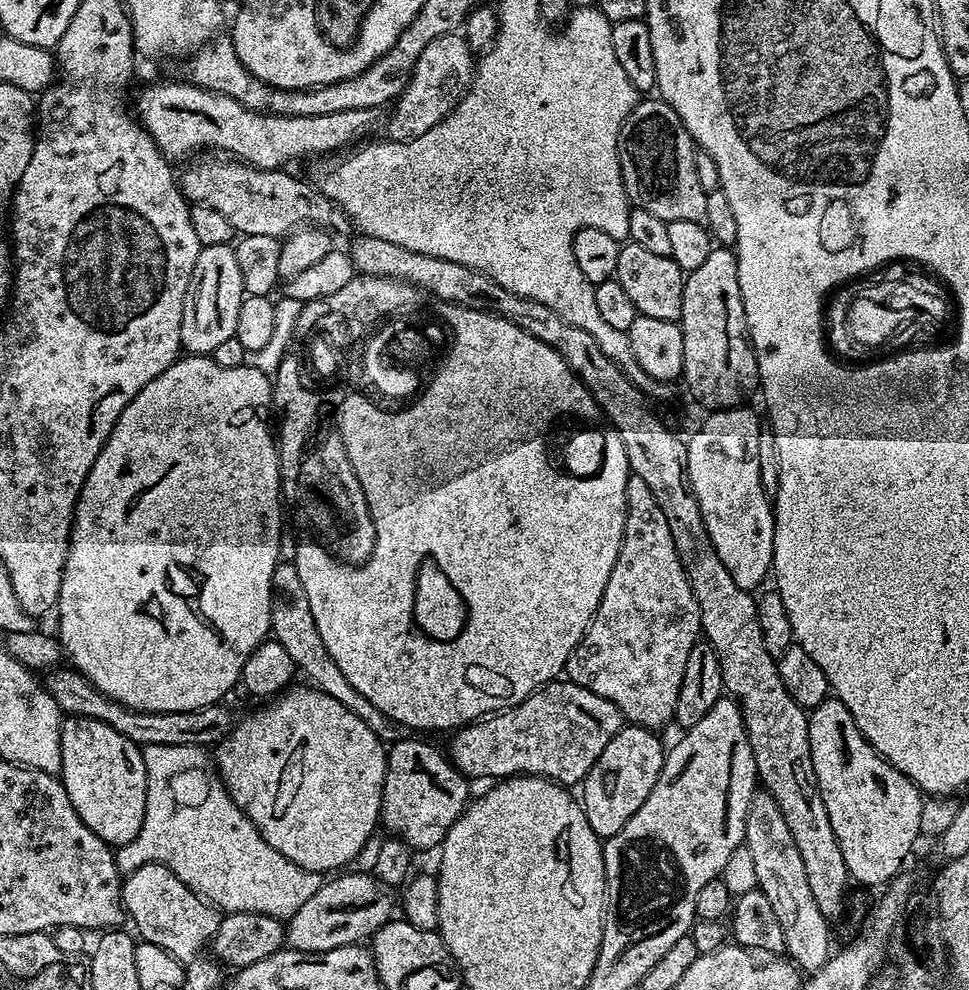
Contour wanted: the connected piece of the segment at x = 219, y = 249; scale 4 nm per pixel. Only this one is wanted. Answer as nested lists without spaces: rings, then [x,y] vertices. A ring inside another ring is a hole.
[[[232,244],[201,247],[190,286],[184,295],[180,347],[188,354],[211,354],[214,346],[236,335],[238,310],[245,298],[242,272]]]

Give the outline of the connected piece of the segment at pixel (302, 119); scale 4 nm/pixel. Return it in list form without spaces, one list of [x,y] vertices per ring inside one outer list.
[[[191,82],[152,84],[137,98],[136,108],[139,123],[160,148],[160,153],[173,161],[191,157],[196,154],[191,152],[199,148],[208,148],[204,150],[227,154],[256,168],[277,170],[288,166],[291,160],[316,156],[319,152],[336,152],[347,144],[363,141],[378,116],[375,108],[342,110],[321,116],[274,116],[271,112],[250,110],[243,101],[230,98],[225,92],[211,92]]]

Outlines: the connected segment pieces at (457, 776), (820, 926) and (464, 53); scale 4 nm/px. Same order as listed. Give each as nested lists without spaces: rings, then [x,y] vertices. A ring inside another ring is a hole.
[[[411,738],[396,741],[386,752],[388,769],[380,799],[380,824],[385,828],[385,833],[399,837],[412,850],[439,849],[450,826],[458,822],[470,803],[469,781],[441,749],[440,752]]]
[[[758,790],[750,802],[743,847],[750,850],[755,887],[770,898],[770,906],[774,906],[774,914],[778,914],[784,952],[797,969],[808,974],[817,972],[834,948],[828,941],[830,920],[818,910],[818,902],[814,902],[810,881],[806,879],[806,866],[802,866],[802,854],[798,854],[798,846],[794,846],[794,834],[790,834],[778,802],[768,792]]]
[[[459,31],[442,34],[442,38],[434,38],[434,42],[430,42],[430,46],[426,46],[426,50],[422,50],[422,54],[418,54],[416,69],[412,72],[406,90],[402,90],[402,94],[391,105],[390,111],[392,113],[388,116],[387,139],[413,140],[422,134],[426,134],[426,130],[438,126],[438,122],[442,122],[442,118],[450,115],[454,106],[464,97],[464,93],[468,91],[472,84],[473,75],[474,51]]]

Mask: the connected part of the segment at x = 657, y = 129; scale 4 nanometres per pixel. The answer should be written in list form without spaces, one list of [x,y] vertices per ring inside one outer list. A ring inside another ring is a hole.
[[[652,98],[641,99],[634,106],[626,122],[622,122],[620,131],[618,154],[628,199],[635,207],[650,210],[650,214],[668,222],[704,224],[708,193],[698,183],[698,149],[692,143],[692,135],[666,101],[648,99]]]

